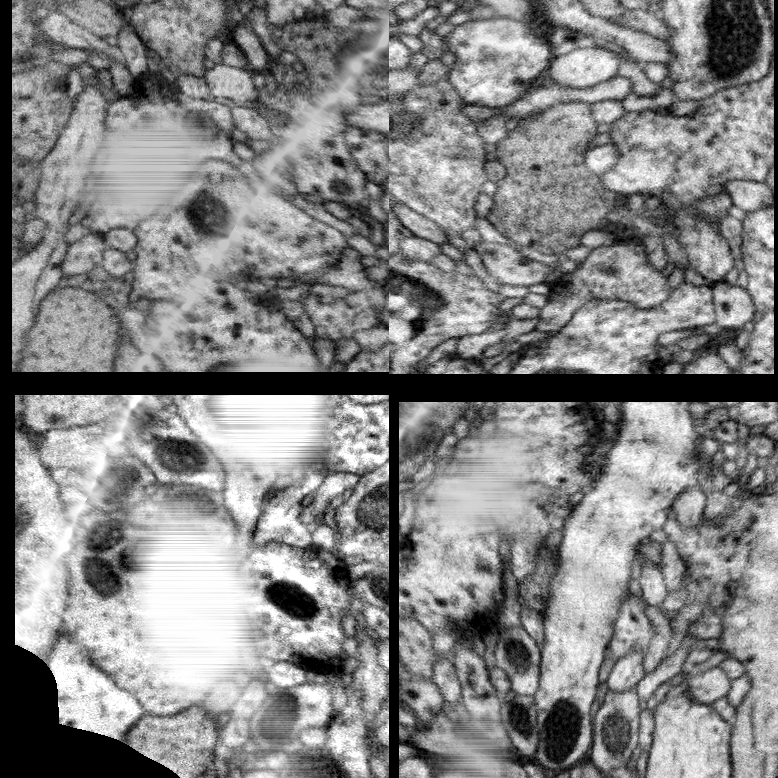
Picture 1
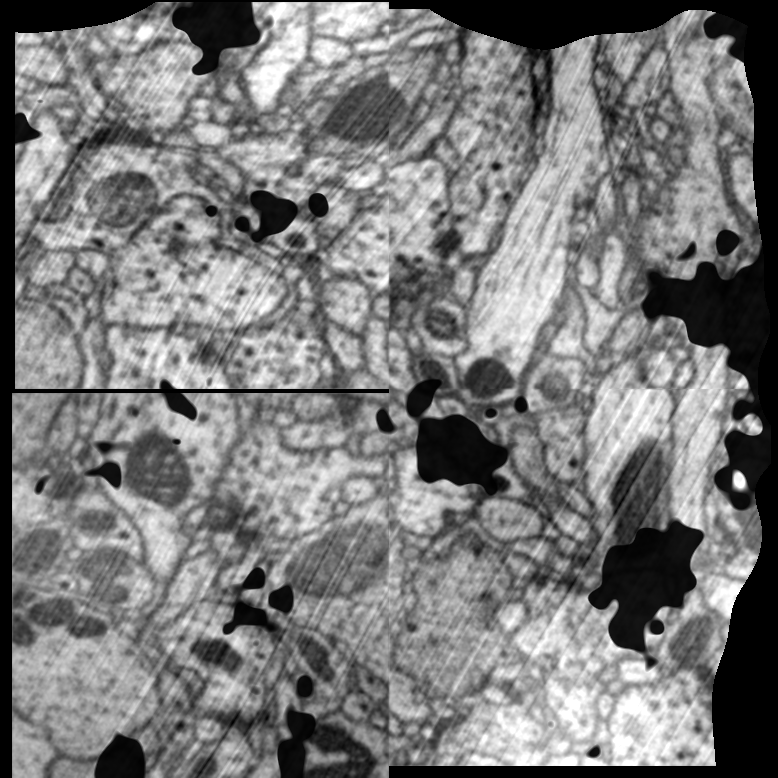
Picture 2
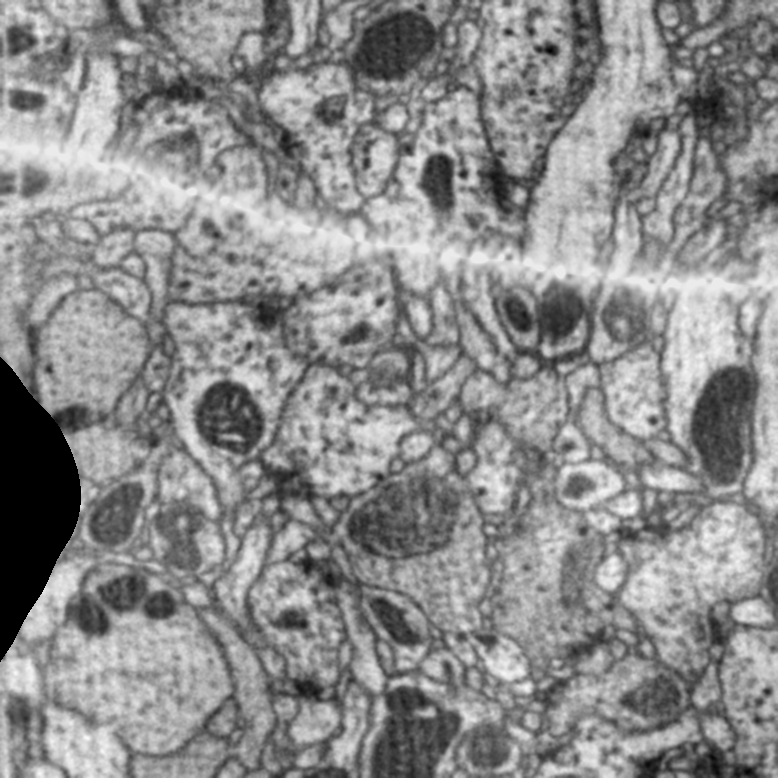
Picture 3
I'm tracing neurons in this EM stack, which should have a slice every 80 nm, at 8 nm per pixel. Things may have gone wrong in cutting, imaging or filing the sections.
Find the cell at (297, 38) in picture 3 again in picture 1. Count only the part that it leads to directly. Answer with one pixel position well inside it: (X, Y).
(288, 1)

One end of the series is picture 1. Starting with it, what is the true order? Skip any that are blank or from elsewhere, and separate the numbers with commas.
1, 2, 3

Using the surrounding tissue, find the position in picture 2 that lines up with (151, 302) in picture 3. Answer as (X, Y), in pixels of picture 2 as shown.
(95, 318)

